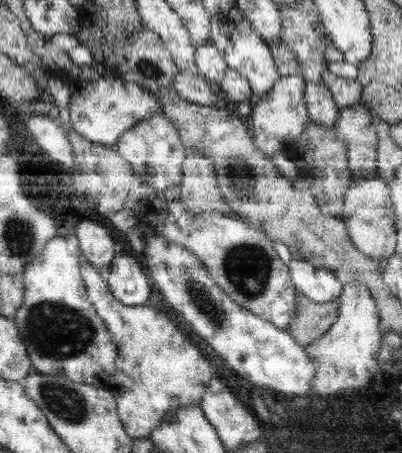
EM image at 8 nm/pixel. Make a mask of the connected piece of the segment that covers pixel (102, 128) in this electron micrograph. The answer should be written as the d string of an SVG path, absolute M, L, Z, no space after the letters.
M114 77L88 79L74 83L70 91L69 117L73 130L96 144L114 147L126 130L156 114L163 114L161 101L153 92L130 80Z

